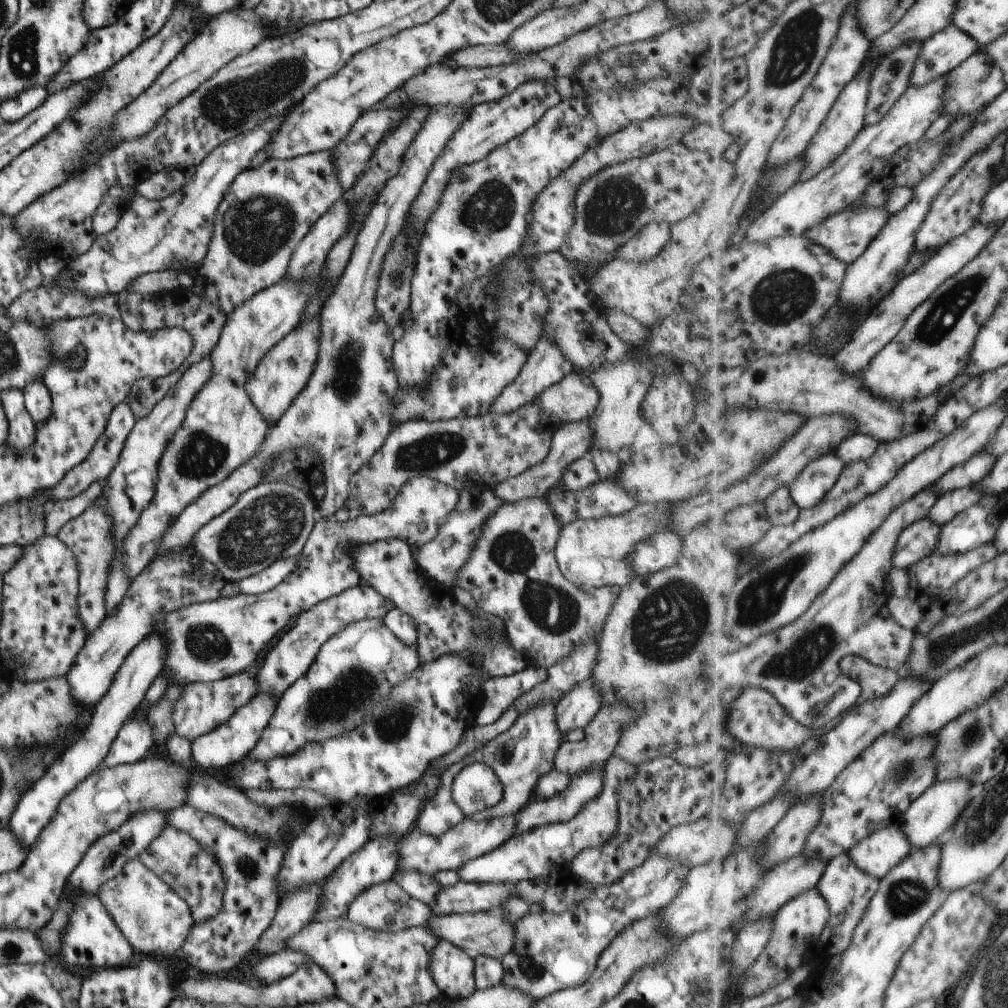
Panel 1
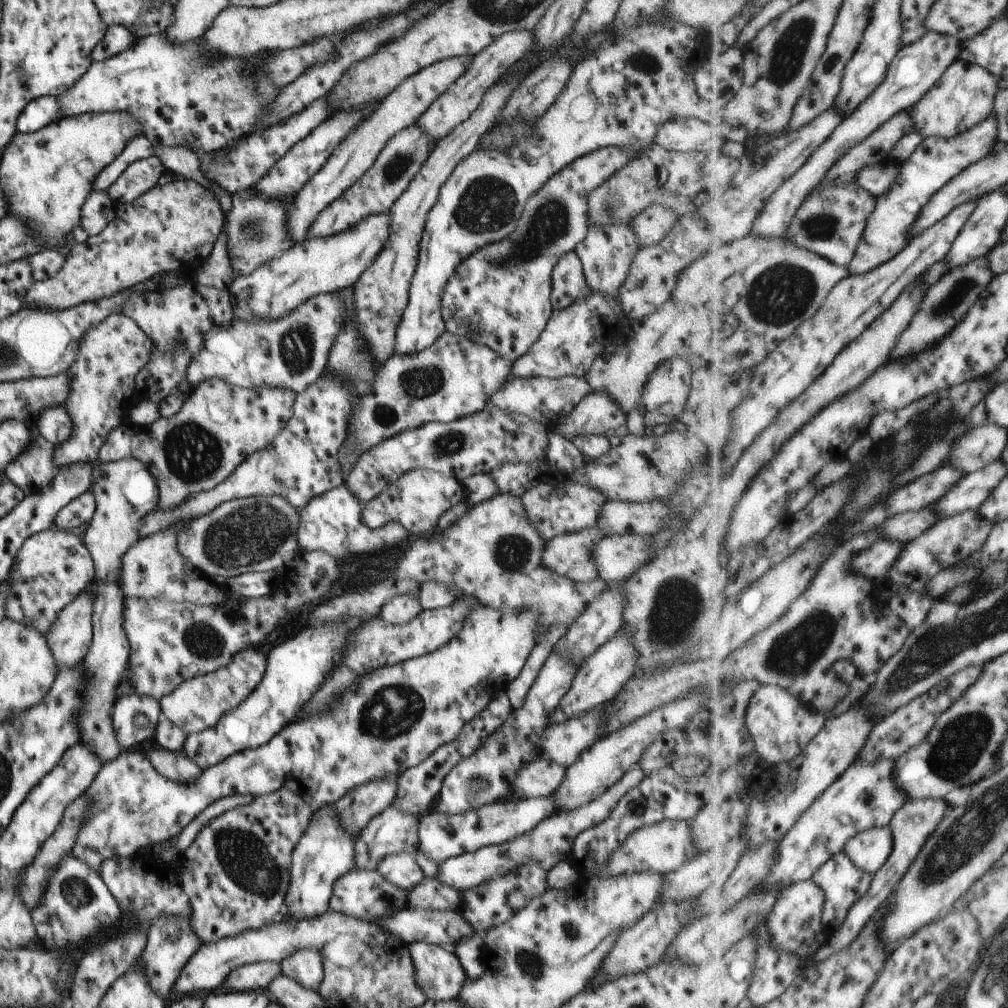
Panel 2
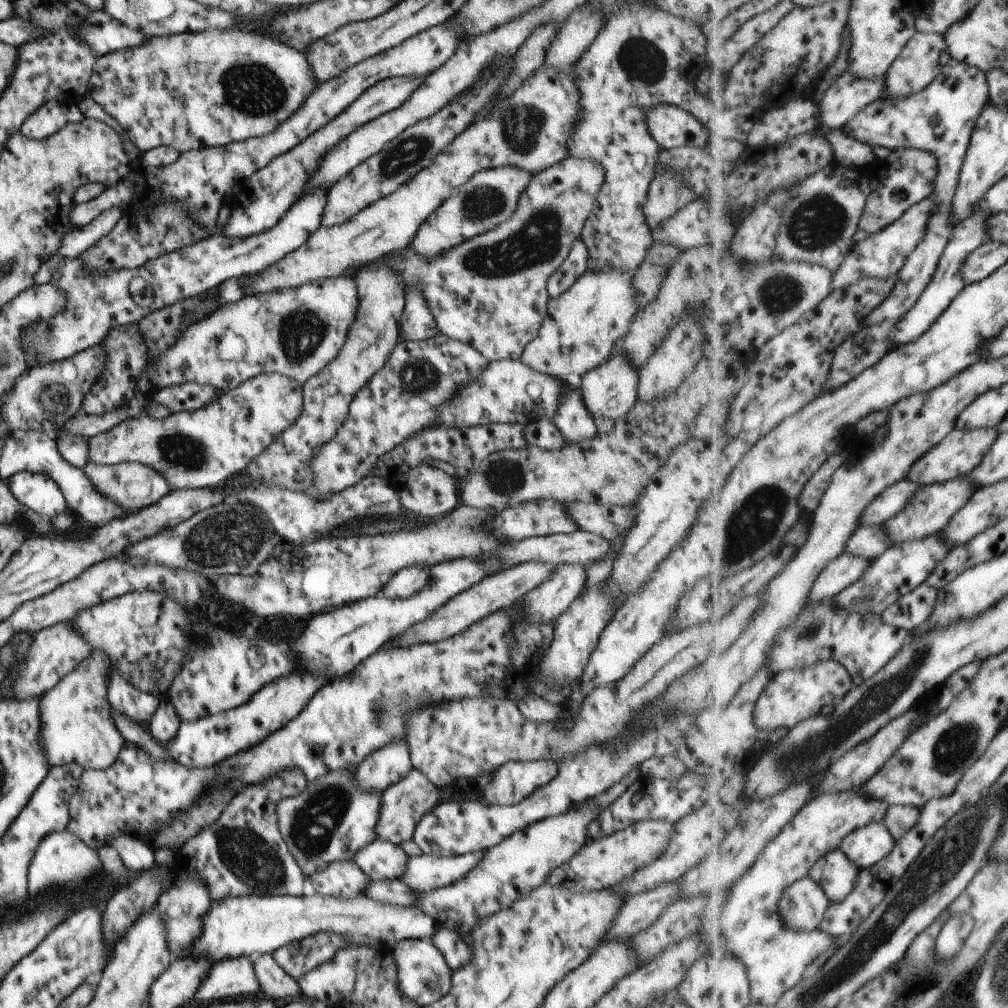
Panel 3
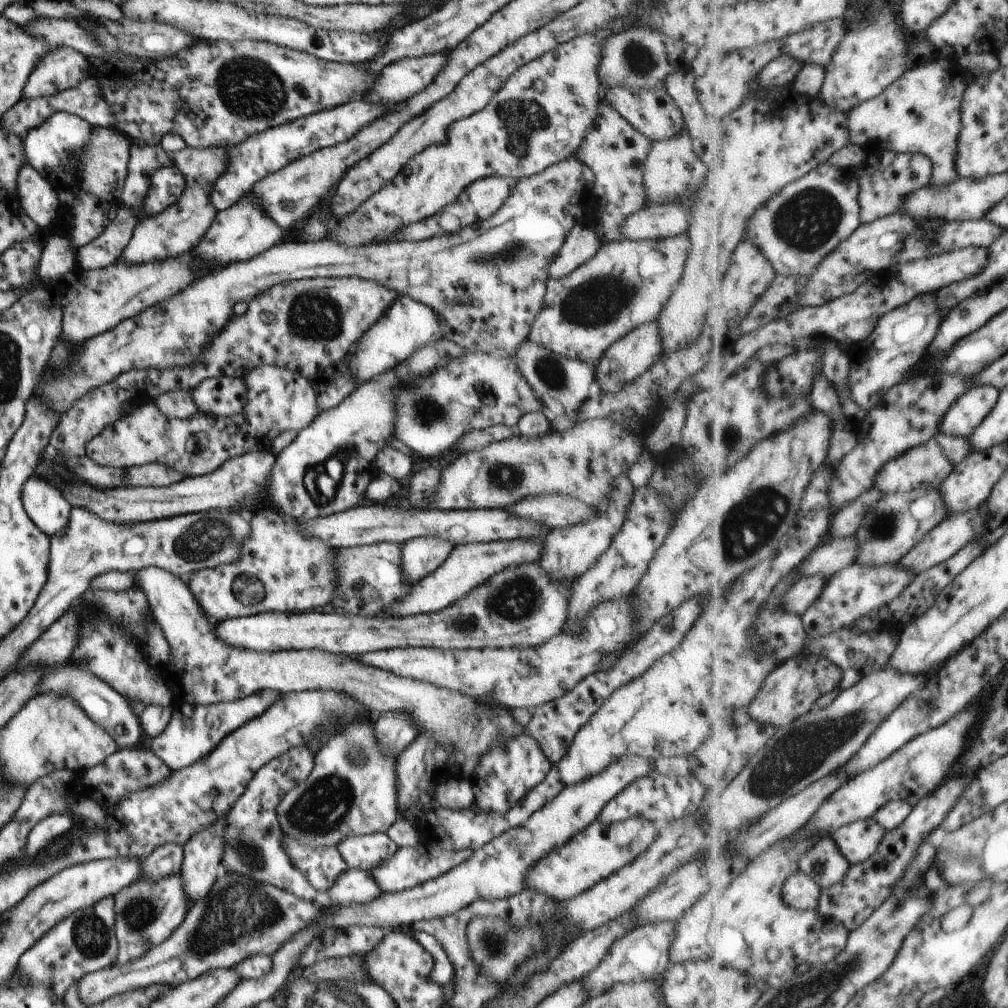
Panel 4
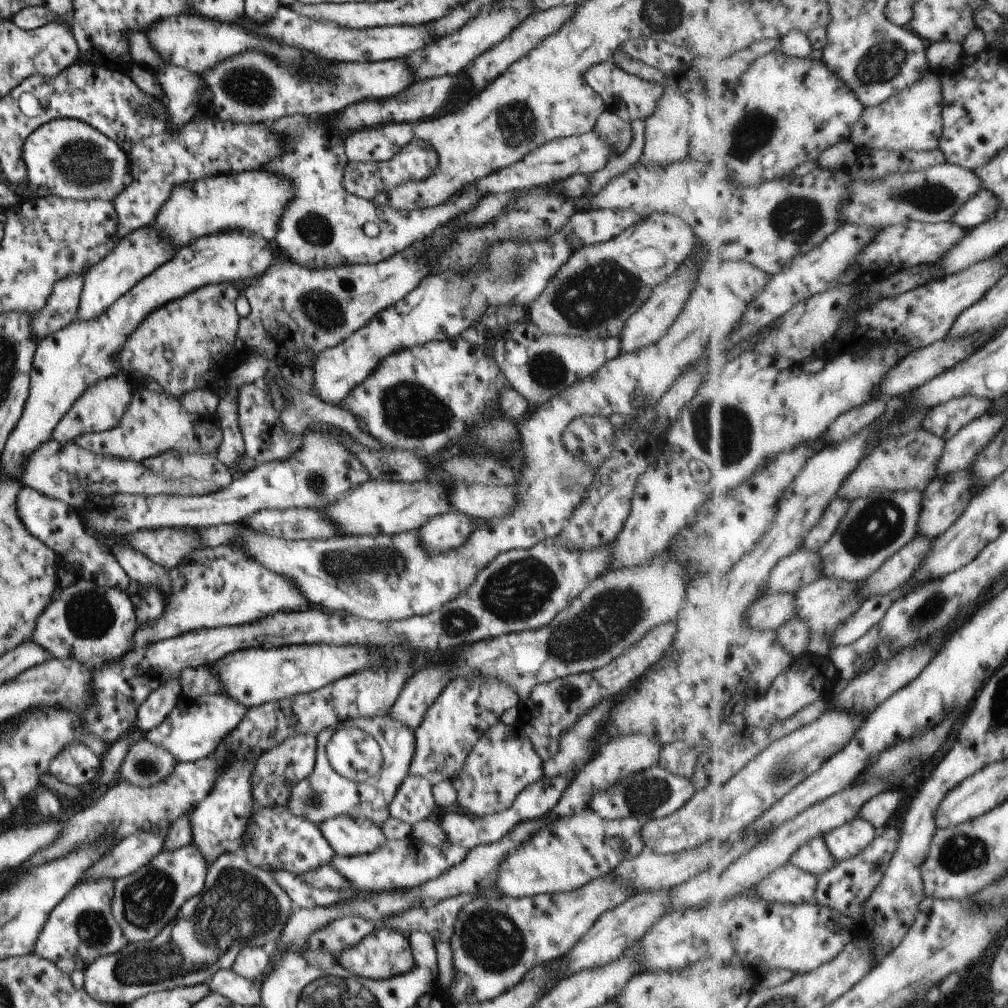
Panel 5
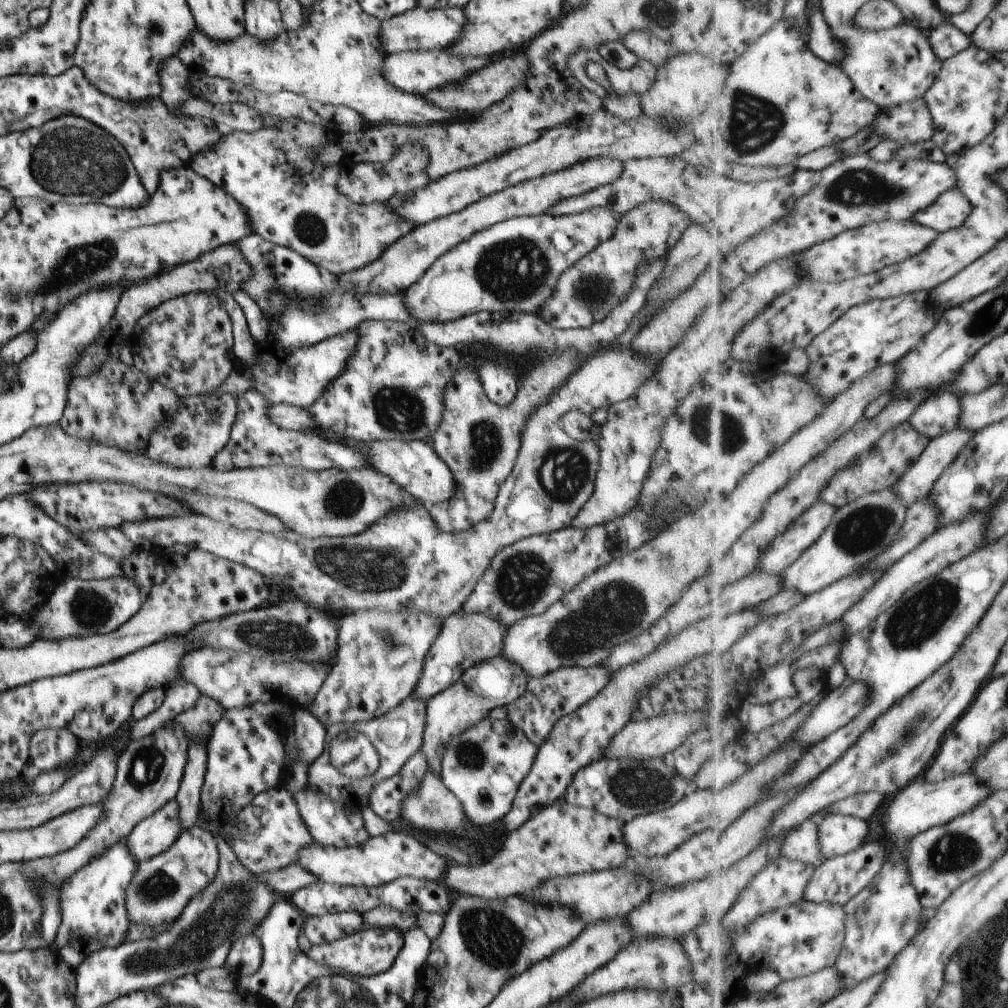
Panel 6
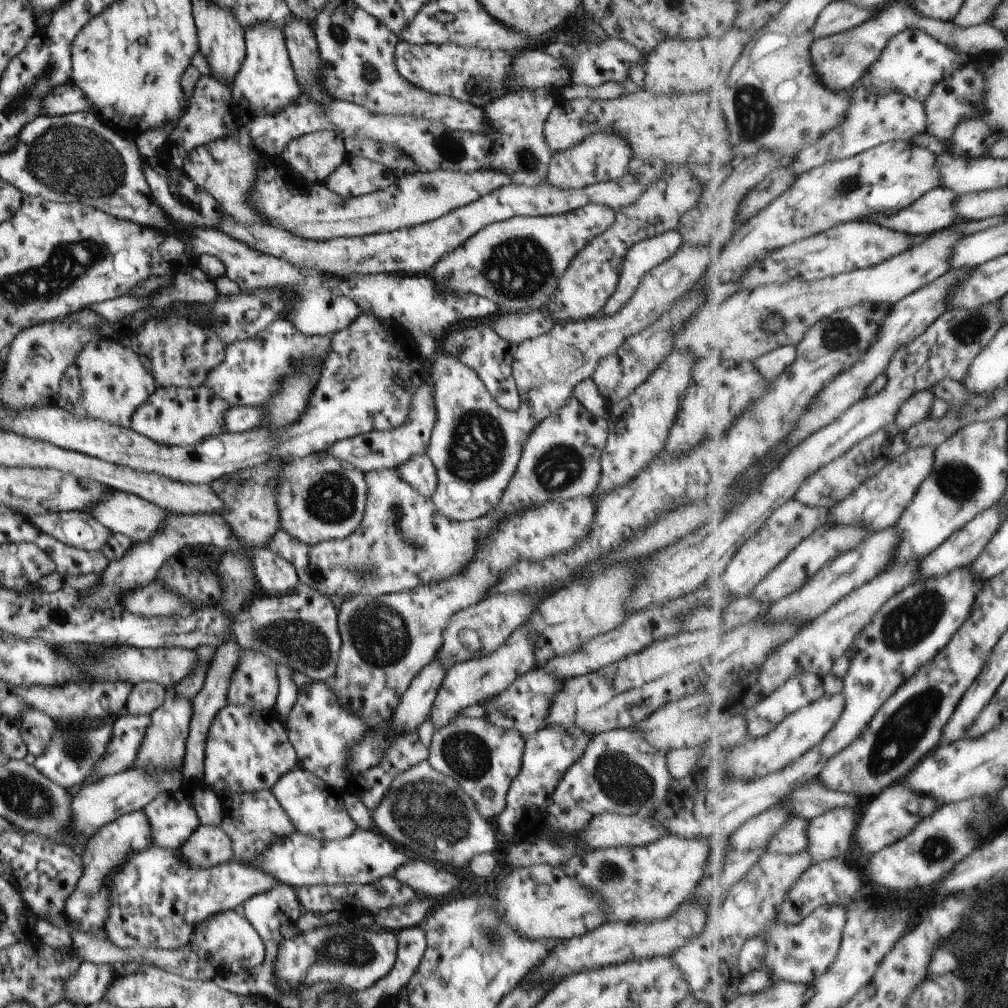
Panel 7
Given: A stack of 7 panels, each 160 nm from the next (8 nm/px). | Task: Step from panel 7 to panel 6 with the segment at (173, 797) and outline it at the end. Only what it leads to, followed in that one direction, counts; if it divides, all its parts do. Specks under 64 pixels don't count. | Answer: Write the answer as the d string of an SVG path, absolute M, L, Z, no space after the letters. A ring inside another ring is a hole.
M174 800L166 802L161 810L140 820L124 838L125 846L136 863L149 860L175 842L181 832L176 806Z

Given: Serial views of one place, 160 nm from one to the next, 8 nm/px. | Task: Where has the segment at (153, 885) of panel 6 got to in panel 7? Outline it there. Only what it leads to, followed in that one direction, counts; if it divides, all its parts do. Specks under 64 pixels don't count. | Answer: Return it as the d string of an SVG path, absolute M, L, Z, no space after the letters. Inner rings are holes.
M199 825L179 849L189 866L209 868L233 860L231 840L221 826Z

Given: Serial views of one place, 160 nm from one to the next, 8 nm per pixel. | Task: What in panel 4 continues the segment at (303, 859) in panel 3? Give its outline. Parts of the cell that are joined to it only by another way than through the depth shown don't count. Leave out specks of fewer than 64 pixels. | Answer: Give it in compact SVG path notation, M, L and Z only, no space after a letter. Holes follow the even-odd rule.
M367 719L350 723L341 732L329 736L317 747L309 776L279 799L275 814L280 831L295 842L313 848L336 847L350 836L385 833L398 814L394 760L395 757L380 748L375 740L373 723Z

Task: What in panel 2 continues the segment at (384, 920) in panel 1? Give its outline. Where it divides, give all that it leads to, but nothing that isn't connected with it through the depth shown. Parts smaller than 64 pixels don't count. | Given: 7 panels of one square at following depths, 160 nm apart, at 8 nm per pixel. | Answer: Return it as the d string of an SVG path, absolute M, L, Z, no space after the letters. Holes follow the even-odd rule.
M376 870L347 871L334 882L328 908L368 923L377 923L390 915L393 916L394 910L401 911L407 908L407 898L404 890L387 882Z

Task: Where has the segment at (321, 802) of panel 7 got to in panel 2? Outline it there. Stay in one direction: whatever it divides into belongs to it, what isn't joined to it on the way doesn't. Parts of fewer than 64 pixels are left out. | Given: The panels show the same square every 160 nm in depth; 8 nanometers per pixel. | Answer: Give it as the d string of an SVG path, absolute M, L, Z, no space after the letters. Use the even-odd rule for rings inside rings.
M395 853L383 857L376 866L376 871L393 886L410 891L424 879L419 865L409 853Z

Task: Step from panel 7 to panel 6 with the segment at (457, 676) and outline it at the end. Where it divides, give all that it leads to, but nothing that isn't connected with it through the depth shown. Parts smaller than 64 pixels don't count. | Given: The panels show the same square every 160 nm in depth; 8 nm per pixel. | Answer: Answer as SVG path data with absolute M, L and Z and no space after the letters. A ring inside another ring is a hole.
M497 656L470 666L445 690L428 698L425 703L425 722L420 748L428 771L439 778L440 762L447 743L480 720L488 718L488 711L495 707L506 707L517 700L525 692L526 679L526 674L520 666Z

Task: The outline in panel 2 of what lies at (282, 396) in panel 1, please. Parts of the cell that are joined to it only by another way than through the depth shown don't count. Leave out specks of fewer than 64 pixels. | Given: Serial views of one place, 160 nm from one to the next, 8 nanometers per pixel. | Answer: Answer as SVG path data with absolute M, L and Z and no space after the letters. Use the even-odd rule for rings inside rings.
M334 292L325 293L307 299L302 305L280 319L253 320L248 323L231 320L223 327L210 328L203 335L200 351L187 365L185 382L192 384L194 388L198 382L215 377L242 389L280 387L297 394L322 376L325 364L327 364L329 349L342 323L342 310L338 296Z

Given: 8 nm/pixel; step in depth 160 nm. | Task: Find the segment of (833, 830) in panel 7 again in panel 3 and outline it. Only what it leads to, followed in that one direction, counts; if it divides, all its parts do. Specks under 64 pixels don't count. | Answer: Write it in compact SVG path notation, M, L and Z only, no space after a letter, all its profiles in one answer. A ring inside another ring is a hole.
M871 822L853 830L841 842L840 850L861 870L882 862L895 849L895 842L884 822Z

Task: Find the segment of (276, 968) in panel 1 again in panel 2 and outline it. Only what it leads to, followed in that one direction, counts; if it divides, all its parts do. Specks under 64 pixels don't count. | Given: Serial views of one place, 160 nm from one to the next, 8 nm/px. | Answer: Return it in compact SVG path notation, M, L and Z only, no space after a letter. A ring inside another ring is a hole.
M259 961L246 964L232 970L223 982L227 988L237 992L262 991L268 984L281 973L282 965L278 962Z

